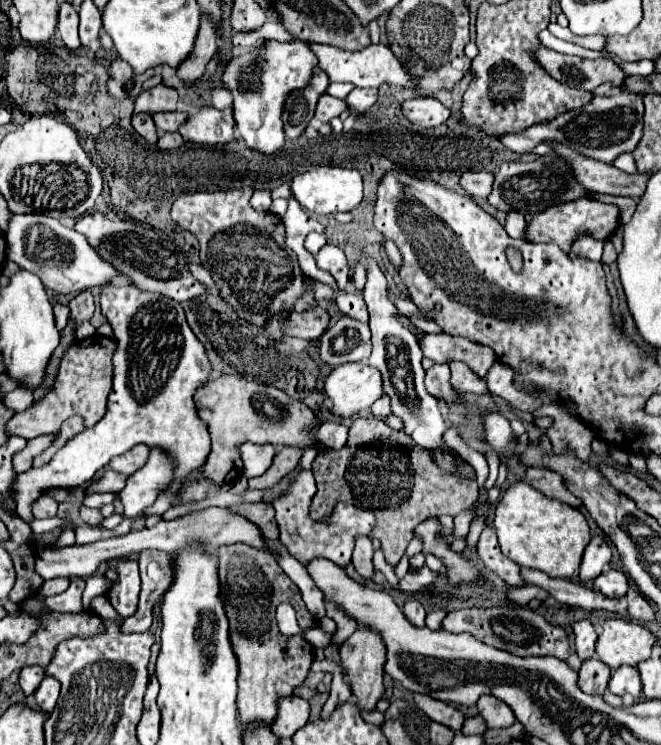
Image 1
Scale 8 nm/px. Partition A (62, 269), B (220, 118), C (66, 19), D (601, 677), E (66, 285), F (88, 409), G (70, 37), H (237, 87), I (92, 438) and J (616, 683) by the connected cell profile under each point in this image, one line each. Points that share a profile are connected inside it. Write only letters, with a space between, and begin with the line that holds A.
A E
B
C G
D
F
H
I
J

